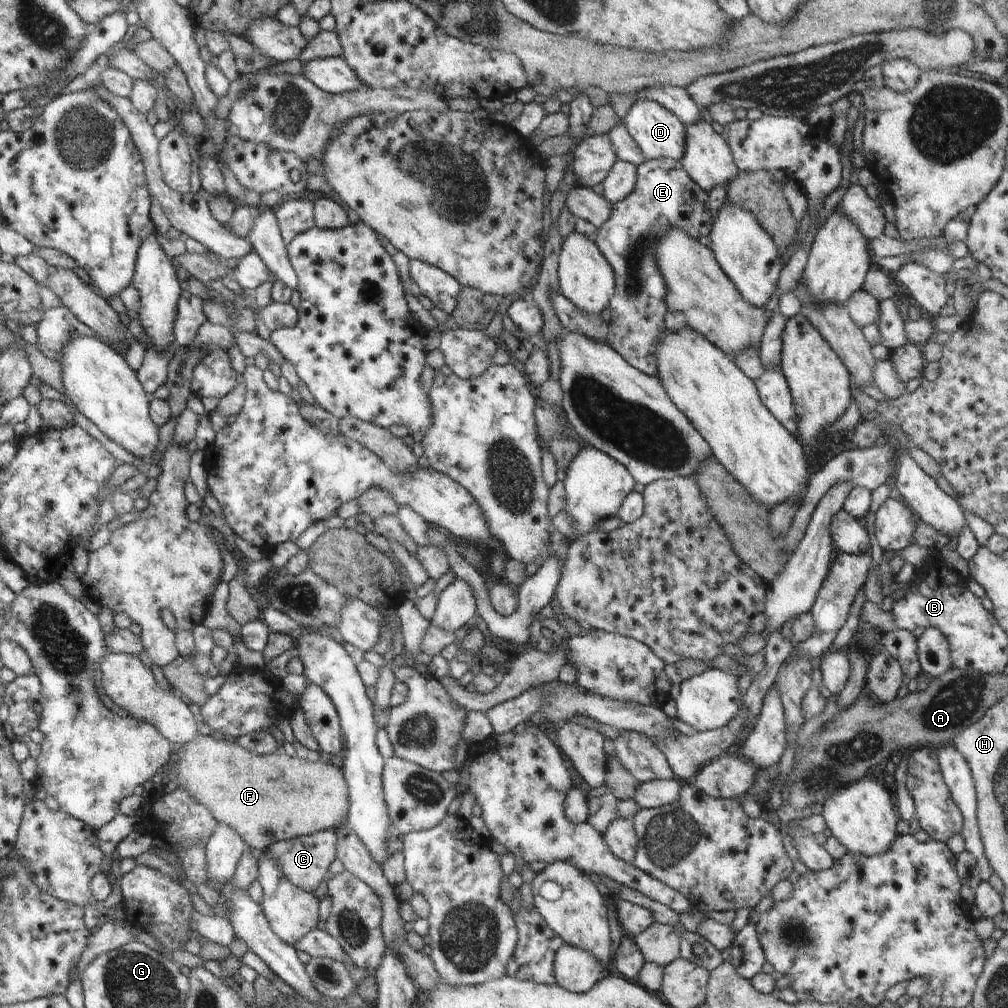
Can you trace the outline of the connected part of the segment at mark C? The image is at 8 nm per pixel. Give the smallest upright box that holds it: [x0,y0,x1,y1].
[266,829,338,892]

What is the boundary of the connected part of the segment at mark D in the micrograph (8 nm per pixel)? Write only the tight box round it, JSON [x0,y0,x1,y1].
[622,99,686,162]

